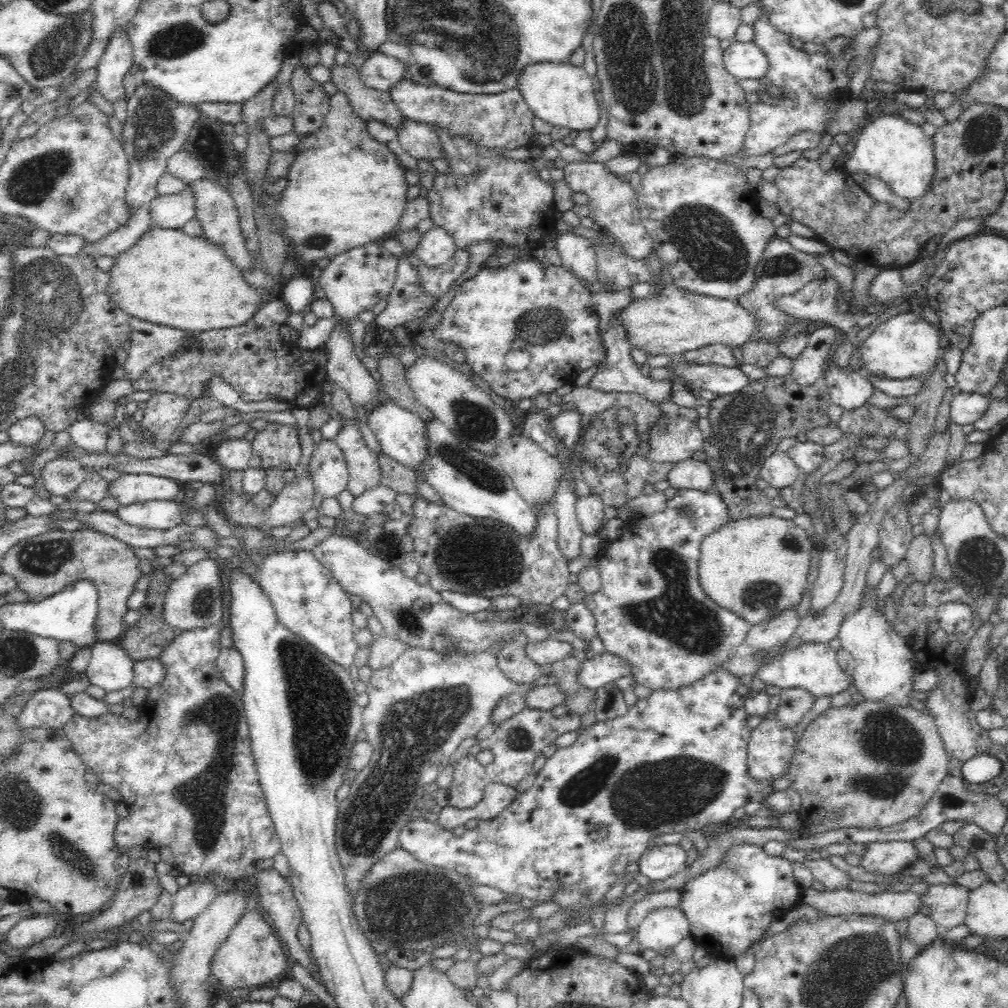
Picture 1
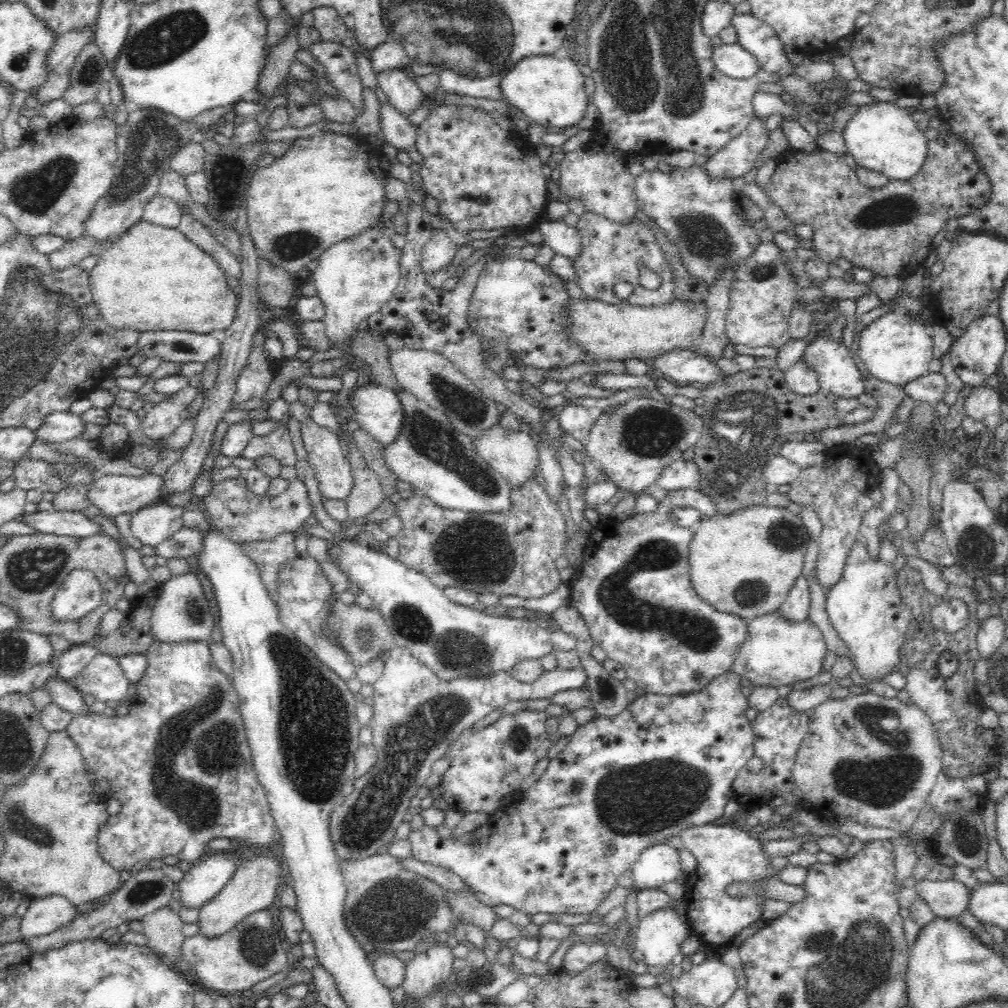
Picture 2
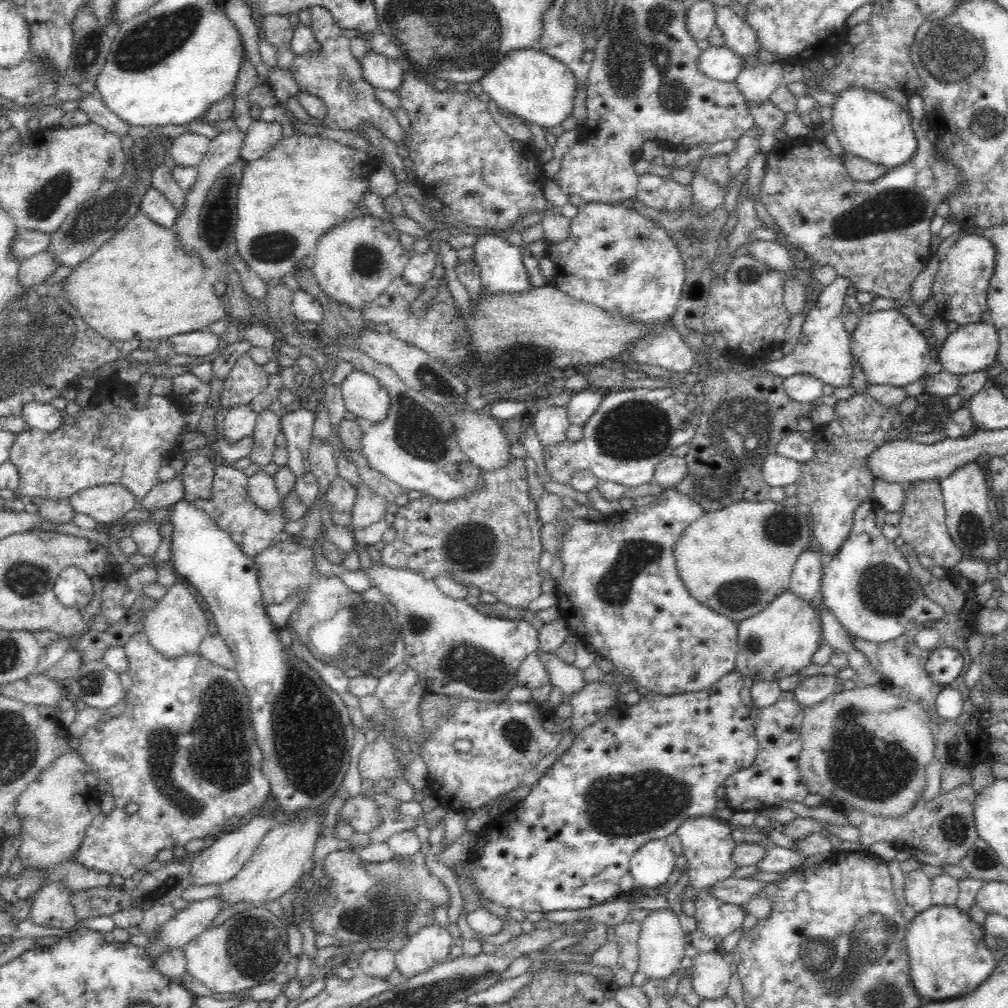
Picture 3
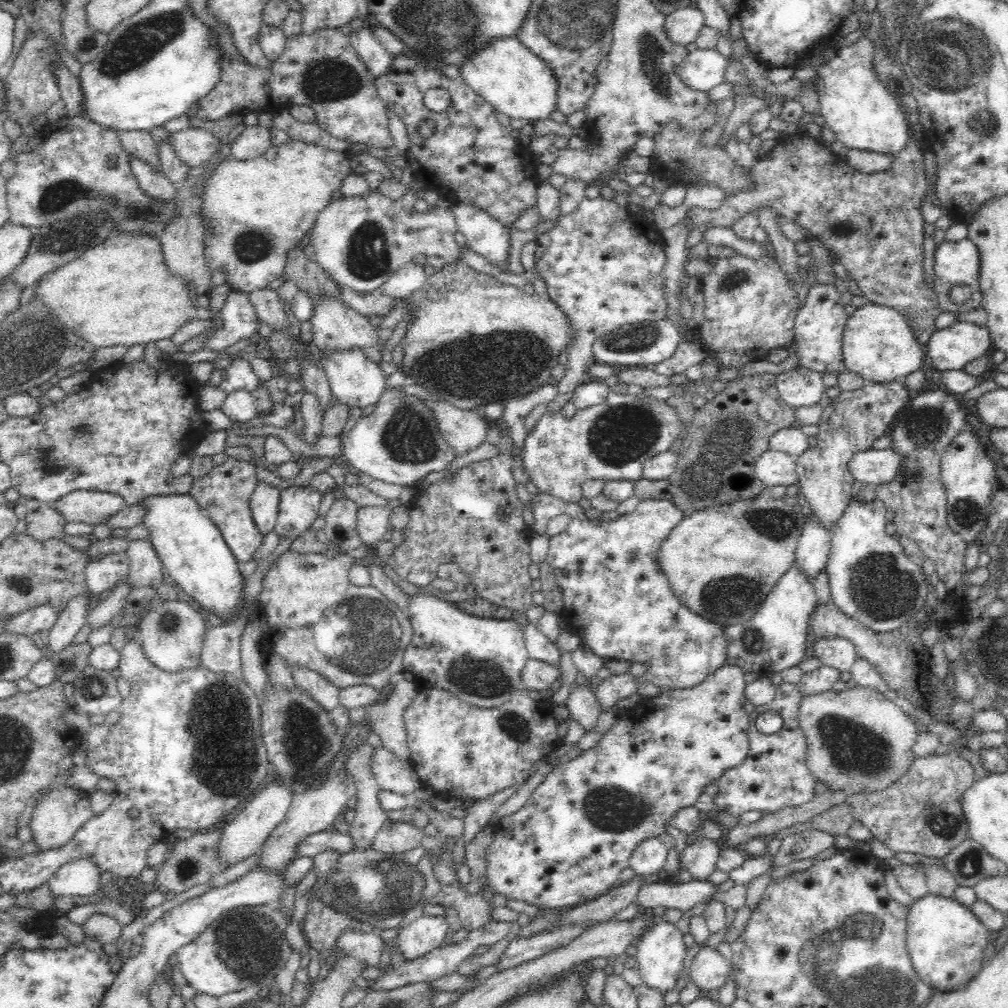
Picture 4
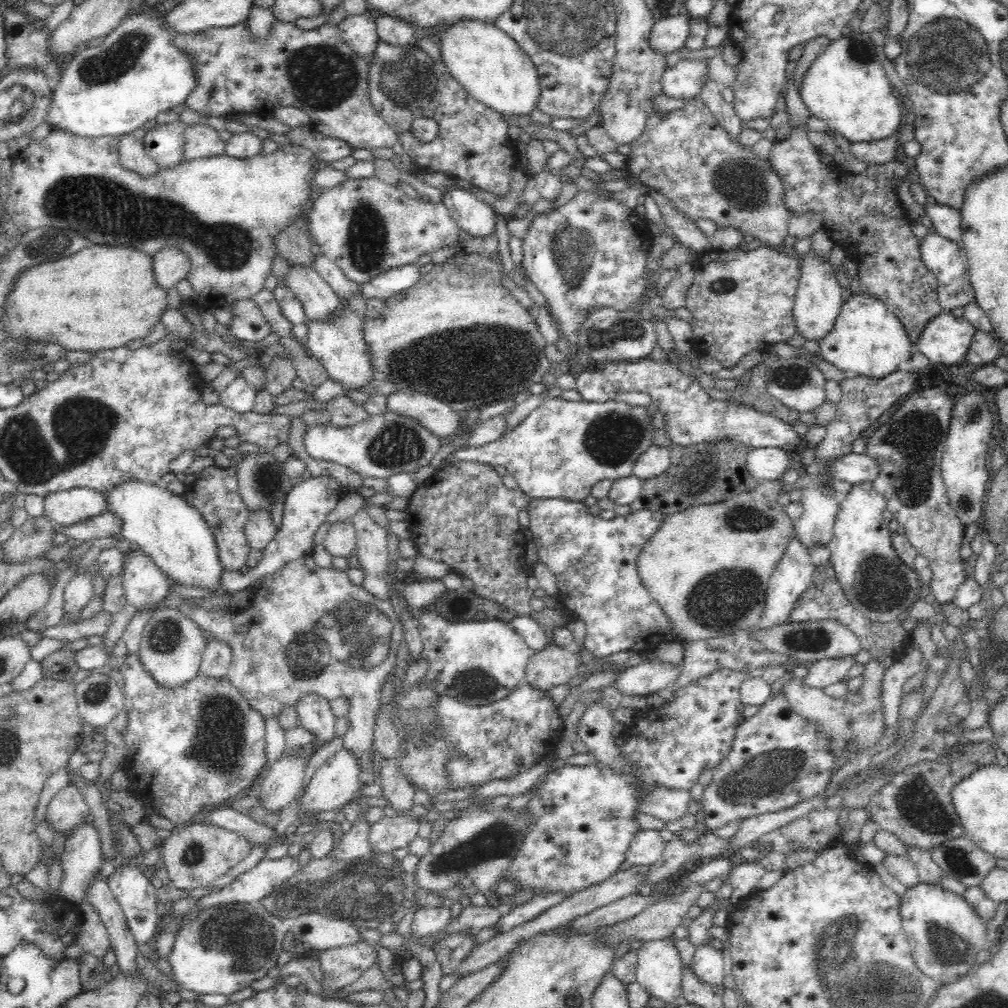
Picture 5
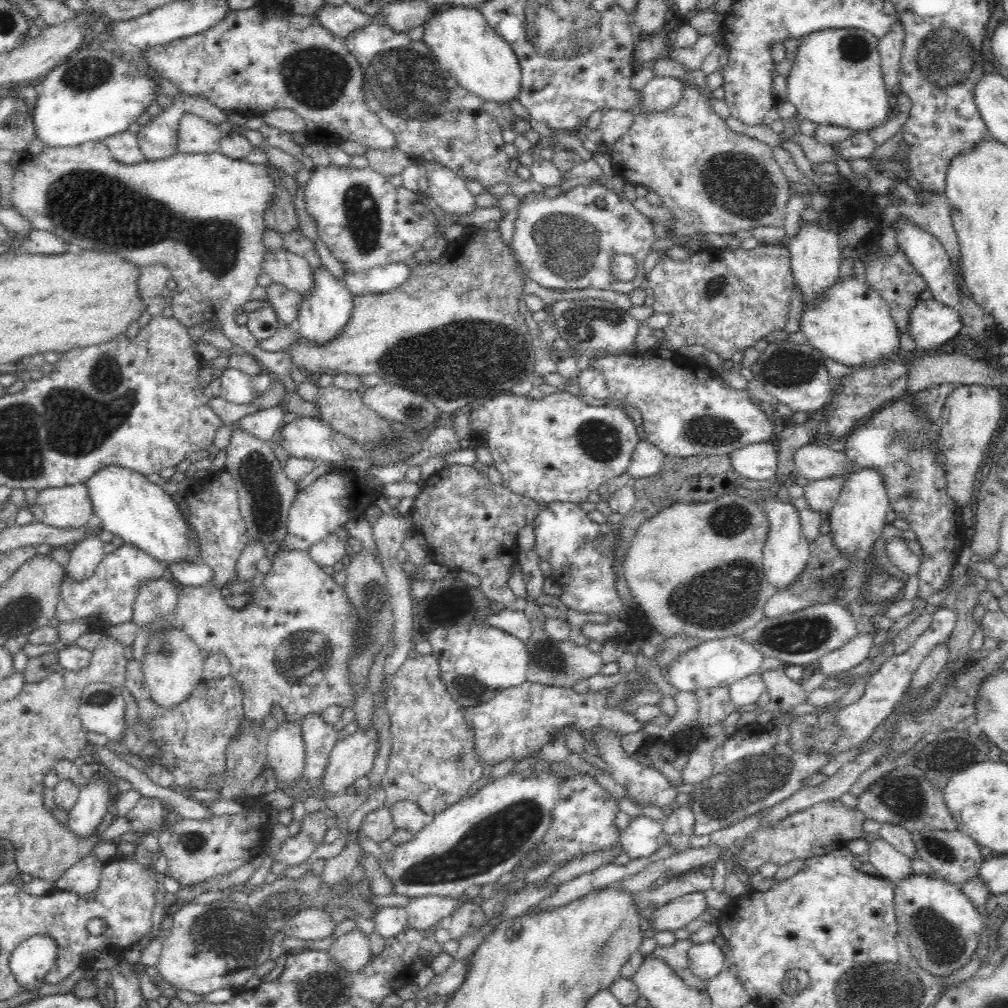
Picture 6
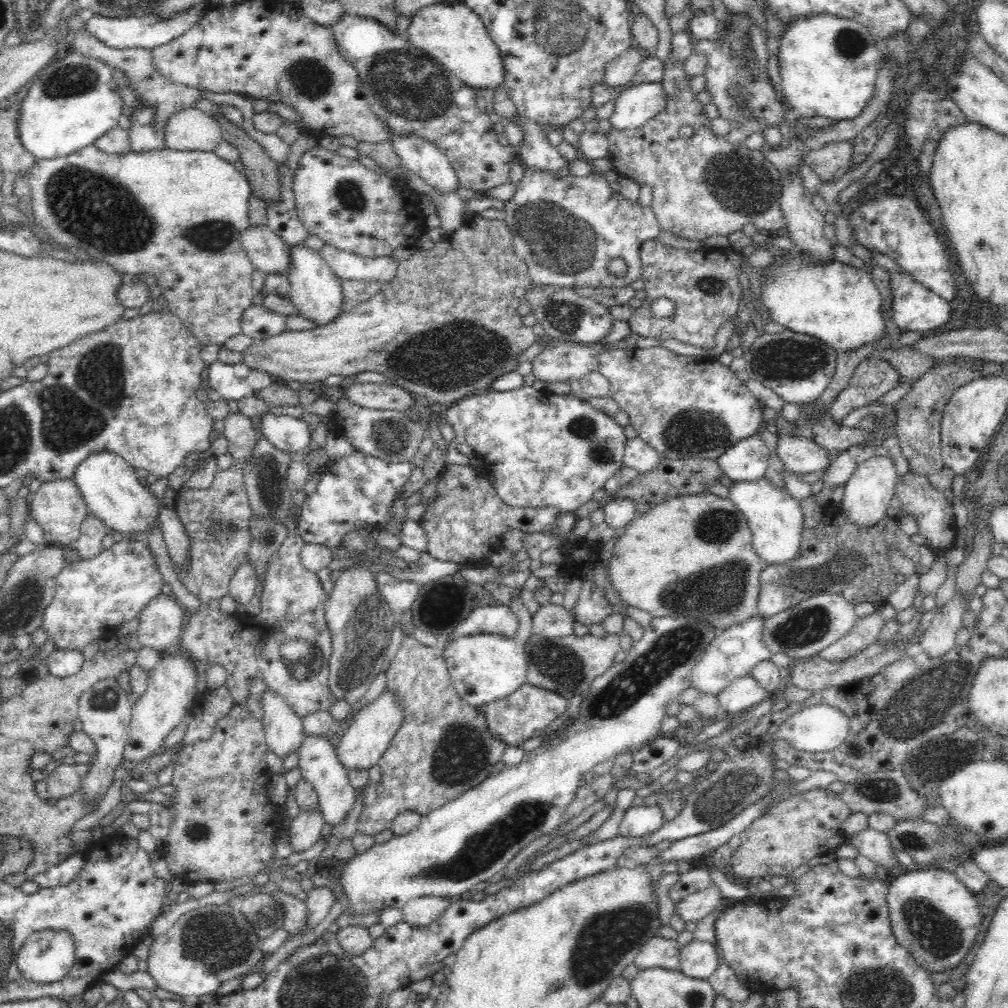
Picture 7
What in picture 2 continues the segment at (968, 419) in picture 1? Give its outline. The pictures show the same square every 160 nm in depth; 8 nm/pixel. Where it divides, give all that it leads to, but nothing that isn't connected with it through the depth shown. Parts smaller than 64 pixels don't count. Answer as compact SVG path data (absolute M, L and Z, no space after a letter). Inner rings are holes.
M986 384L975 387L971 390L968 398L966 398L966 415L973 420L984 423L984 430L988 430L988 434L992 435L995 429L1002 424L1001 419L1001 399L994 387Z

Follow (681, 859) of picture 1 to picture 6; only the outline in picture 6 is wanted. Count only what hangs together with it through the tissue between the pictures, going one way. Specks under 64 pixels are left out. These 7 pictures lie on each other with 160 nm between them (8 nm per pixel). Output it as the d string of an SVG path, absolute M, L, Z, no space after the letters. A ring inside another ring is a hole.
M636 816L619 835L620 845L631 858L650 856L658 850L658 838L663 833L662 822Z

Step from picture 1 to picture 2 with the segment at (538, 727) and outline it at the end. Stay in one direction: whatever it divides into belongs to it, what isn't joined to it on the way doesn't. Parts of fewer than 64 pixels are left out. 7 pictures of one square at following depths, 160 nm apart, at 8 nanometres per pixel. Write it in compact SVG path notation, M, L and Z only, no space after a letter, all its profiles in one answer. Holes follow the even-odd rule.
M527 708L525 710L516 711L510 714L502 714L494 723L486 726L478 727L478 724L475 723L472 728L466 728L466 730L464 730L464 732L456 738L456 741L449 748L447 748L447 752L444 756L442 756L442 758L450 759L450 766L442 776L442 780L440 780L439 783L442 787L442 794L440 798L444 799L444 802L446 802L450 808L459 810L460 812L466 811L467 813L486 813L486 815L490 816L500 810L500 800L510 793L520 791L520 785L522 784L524 778L532 775L534 766L536 766L538 761L547 758L551 747L554 745L554 743L548 739L548 734L546 734L546 717L547 715L545 711L536 711Z

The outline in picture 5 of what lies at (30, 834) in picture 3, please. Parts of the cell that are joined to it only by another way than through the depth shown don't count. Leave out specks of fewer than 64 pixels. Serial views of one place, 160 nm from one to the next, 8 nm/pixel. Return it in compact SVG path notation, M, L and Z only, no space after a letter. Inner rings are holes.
M70 784L62 788L49 803L48 820L55 831L72 832L83 817L89 816L84 796Z

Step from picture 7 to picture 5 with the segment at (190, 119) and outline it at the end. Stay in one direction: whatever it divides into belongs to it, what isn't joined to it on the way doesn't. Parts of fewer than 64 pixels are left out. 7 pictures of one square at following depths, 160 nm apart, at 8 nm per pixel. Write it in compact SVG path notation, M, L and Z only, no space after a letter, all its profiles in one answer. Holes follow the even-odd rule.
M204 123L185 125L183 158L204 158L224 154L225 142L220 139L220 132Z

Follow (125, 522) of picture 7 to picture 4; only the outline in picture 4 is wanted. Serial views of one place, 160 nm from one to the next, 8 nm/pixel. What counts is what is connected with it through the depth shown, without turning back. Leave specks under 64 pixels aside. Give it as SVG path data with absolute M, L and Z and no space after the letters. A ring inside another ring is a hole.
M152 494L136 503L146 509L140 523L148 532L148 542L156 550L168 581L222 618L236 614L245 580L222 533L200 505L188 494Z

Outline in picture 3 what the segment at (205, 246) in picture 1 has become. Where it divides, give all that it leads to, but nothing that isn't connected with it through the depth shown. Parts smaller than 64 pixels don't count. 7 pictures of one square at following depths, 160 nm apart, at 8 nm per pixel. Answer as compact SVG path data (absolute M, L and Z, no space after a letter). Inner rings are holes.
M138 206L138 208L136 208L136 214L127 222L126 226L114 234L112 238L108 238L94 254L90 254L86 260L80 262L76 267L73 267L71 274L62 280L62 282L65 282L64 293L66 299L78 310L78 315L83 319L85 324L92 328L101 338L122 342L128 342L128 340L142 341L159 339L162 342L172 336L176 336L176 334L186 334L195 331L201 333L206 332L208 325L214 321L227 319L225 315L228 315L228 311L222 306L220 299L215 296L213 285L206 281L204 269L205 267L200 257L188 255L188 253L184 251L184 247L178 245L178 239L174 237L174 231L154 222L141 209L141 206Z

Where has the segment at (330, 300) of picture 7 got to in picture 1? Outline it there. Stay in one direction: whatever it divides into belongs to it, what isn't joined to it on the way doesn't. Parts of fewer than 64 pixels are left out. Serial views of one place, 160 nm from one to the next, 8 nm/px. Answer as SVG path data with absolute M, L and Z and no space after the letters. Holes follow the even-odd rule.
M387 395L383 396L382 402L379 402L368 414L367 423L375 434L381 452L409 469L416 468L428 456L426 453L426 435L424 435L425 422L411 411L398 406Z

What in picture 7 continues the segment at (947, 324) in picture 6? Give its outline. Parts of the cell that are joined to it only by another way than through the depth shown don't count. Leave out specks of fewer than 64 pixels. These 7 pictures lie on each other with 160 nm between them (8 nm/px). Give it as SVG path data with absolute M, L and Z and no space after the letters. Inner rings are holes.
M872 253L876 265L884 268L890 273L890 291L892 294L891 310L888 317L892 324L900 331L922 331L925 335L934 334L942 324L950 321L952 308L948 301L941 298L938 294L929 290L927 286L920 284L910 274L903 271L902 266L894 259L880 253Z

